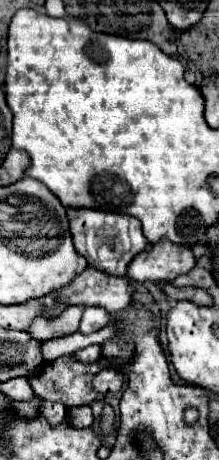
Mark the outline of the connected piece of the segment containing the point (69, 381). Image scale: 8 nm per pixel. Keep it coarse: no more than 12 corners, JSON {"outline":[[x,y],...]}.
{"outline":[[74,354],[46,362],[28,380],[42,400],[82,406],[104,400],[92,388],[100,364]]}

